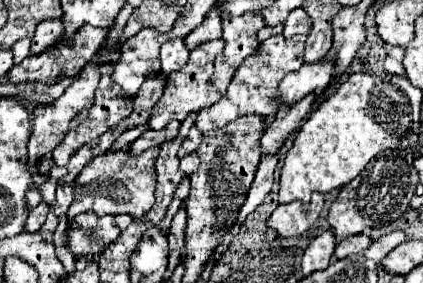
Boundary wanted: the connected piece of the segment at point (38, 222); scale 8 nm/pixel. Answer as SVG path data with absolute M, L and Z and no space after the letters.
M42 201L36 209L32 209L30 217L26 219L26 231L28 231L28 233L36 233L36 231L44 225L44 219L46 219L48 211L50 211L50 205L44 203L44 201Z

